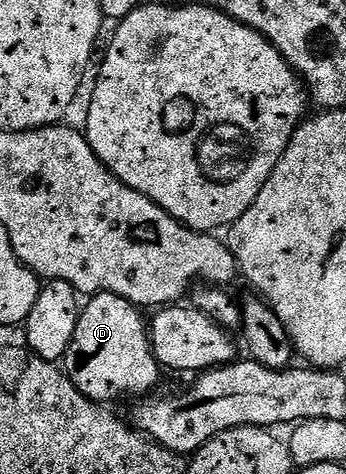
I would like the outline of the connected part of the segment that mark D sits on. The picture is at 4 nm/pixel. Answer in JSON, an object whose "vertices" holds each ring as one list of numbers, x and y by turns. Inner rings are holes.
{"vertices":[[99,292,91,295,85,301,84,307,78,313,76,334,72,334,72,342,68,346,64,357,64,371,66,376,90,400,110,402,118,400,121,396,134,396,142,398,153,393,158,384,158,379,164,375,158,360,154,357,154,348,150,344,150,330,147,317,140,311,137,304,120,298,111,292]]}

